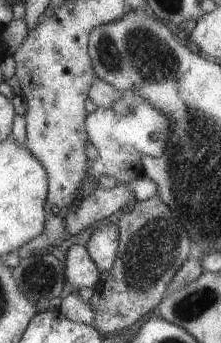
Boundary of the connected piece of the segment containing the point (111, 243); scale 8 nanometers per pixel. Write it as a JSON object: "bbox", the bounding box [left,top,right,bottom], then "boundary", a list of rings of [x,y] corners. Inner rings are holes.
{"bbox":[85,224,116,272],"boundary":[[[102,224],[94,228],[85,243],[85,247],[99,272],[107,271],[112,266],[114,258],[116,258],[116,225]]]}

